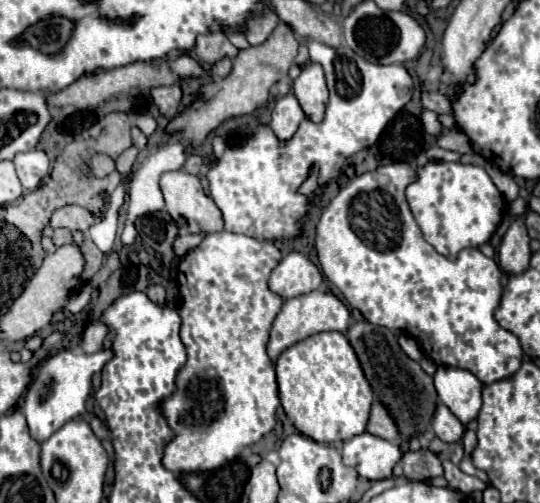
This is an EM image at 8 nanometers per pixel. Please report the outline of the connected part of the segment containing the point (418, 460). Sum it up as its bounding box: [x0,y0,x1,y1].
[402,449,442,481]

